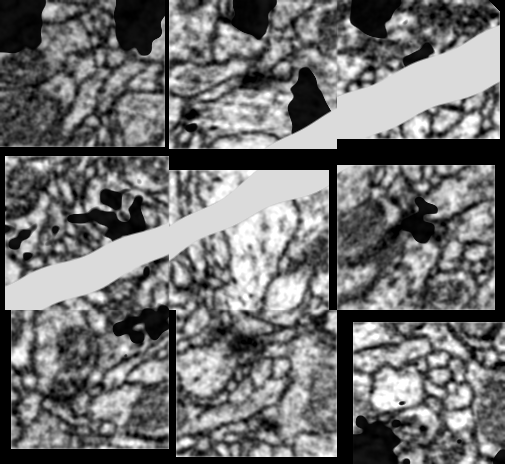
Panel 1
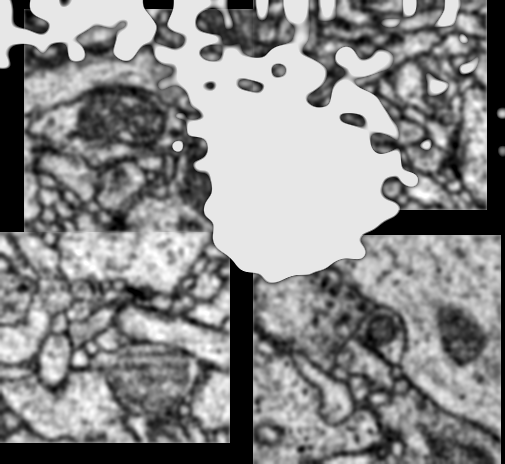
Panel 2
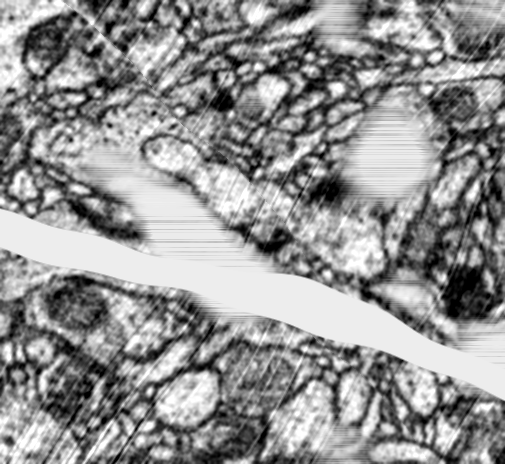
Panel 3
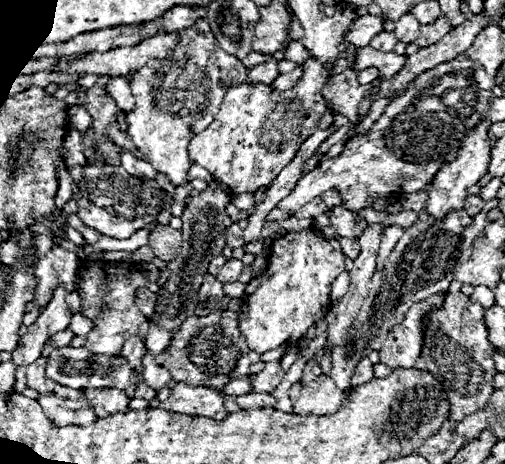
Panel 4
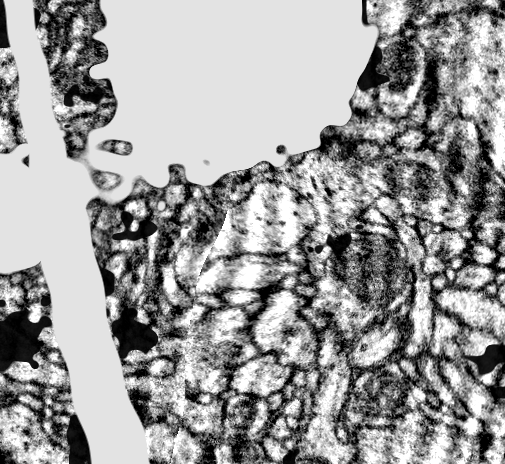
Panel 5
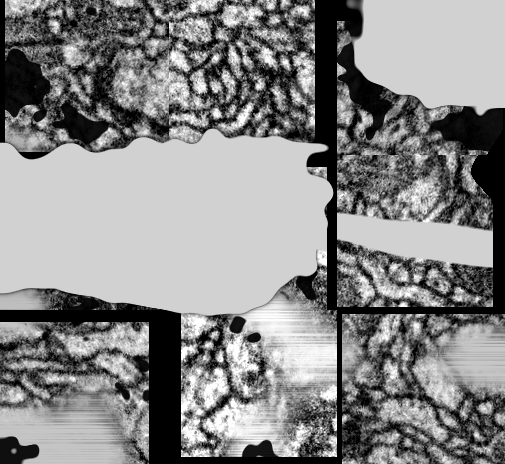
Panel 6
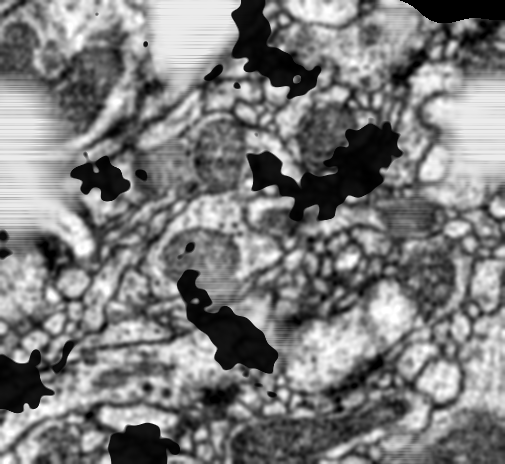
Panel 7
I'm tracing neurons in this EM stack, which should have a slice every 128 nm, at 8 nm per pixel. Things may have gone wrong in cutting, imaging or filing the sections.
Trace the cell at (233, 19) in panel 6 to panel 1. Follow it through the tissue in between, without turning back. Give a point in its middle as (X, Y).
(86, 104)

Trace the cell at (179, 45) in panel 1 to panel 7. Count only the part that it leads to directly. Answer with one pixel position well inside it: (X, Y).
(205, 156)

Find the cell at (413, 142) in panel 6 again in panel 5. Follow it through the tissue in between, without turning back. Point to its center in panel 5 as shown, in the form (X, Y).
(414, 138)

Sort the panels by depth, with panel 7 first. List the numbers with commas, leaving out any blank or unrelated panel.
7, 4, 2, 3, 1, 5, 6

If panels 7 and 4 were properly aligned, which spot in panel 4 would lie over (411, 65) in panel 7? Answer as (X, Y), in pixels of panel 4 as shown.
(17, 236)

